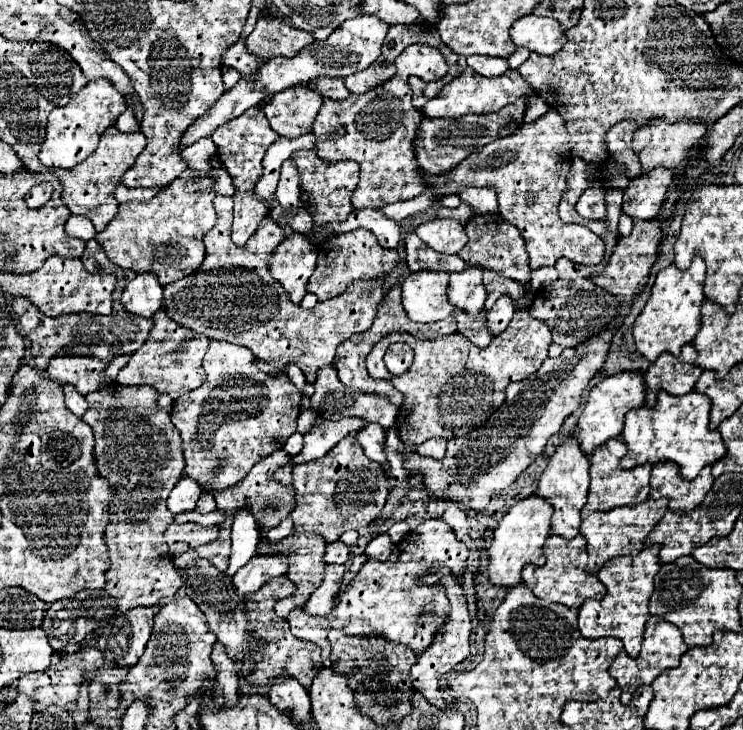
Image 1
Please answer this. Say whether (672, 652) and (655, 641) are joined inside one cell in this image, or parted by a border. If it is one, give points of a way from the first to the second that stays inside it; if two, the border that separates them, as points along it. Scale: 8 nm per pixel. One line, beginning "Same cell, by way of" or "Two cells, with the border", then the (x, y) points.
Same cell, by way of (664, 649)

